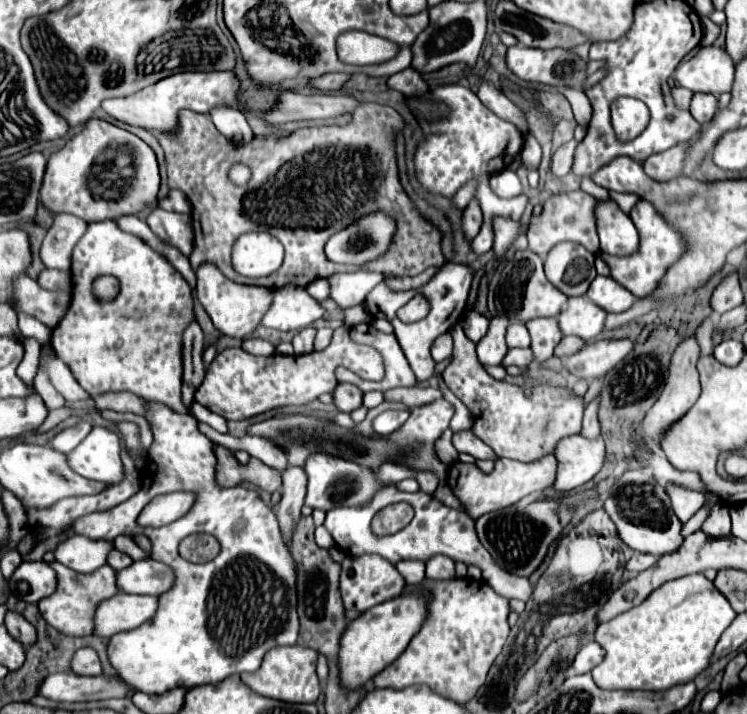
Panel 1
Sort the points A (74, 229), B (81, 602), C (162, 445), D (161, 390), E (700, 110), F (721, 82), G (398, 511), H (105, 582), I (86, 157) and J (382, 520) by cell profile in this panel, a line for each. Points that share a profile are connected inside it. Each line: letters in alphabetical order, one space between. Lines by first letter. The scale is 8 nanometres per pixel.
A
B H
C
D
E
F
G J
I

